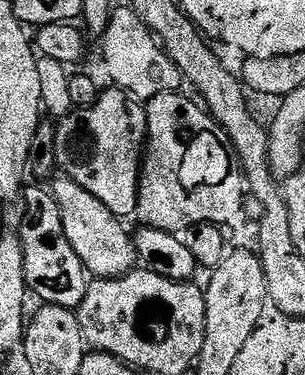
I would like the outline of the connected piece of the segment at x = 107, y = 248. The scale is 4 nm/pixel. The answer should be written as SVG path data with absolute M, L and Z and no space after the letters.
M57 177L52 184L50 193L60 209L66 240L70 240L70 248L74 248L78 260L82 260L85 271L93 279L98 279L120 278L137 269L133 235L124 231L125 223L115 218L110 208L106 208L106 204L98 200L98 196L90 196L86 188L74 184L69 178Z

